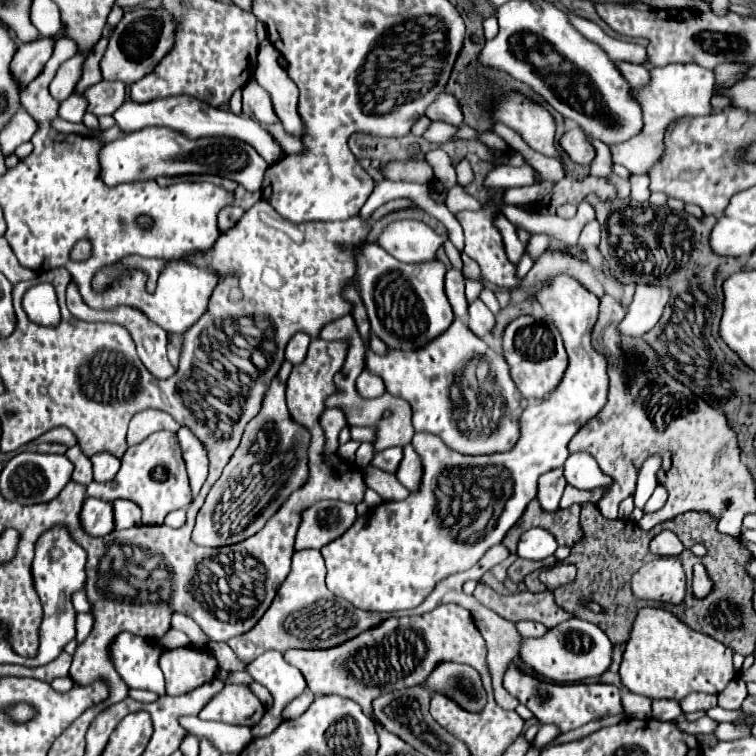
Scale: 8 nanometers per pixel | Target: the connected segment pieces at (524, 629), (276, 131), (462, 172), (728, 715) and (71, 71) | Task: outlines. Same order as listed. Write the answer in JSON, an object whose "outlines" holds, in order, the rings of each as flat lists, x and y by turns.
{"outlines":[[[517,622,517,630,523,638,537,638,541,632,543,632,543,636,547,634,547,628,537,622]],[[281,124,261,125,264,129,269,130,269,132,273,132,273,138,277,138,277,144,279,144,287,154,299,154,299,152,303,150,301,140,295,138,295,136,291,136,291,134,287,134]],[[466,158,459,162,459,168,455,168,457,174,457,183,465,186,471,183,474,179,474,173]],[[719,706,707,710,707,716,713,718,715,722,733,722,737,718,743,718,743,712,741,710,723,710]],[[81,52,61,64,61,68,57,70,57,74,49,86,49,92,55,100,63,102,65,98,69,98,69,94,75,92,75,86,81,78,81,70,83,70,83,62,85,62,87,54,89,52]]]}

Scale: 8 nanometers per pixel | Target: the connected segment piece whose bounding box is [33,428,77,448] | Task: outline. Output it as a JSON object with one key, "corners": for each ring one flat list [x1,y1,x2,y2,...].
{"corners":[[53,428,47,434,43,434,39,440,35,440,33,444,41,444,41,442,57,442,57,444,65,444,65,446,75,446,75,436,67,430,67,428]]}

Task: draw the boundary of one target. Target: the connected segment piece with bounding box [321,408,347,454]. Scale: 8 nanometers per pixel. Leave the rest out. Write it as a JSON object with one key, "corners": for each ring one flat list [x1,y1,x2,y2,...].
{"corners":[[331,408,331,410,325,410,325,414,323,414,323,418,321,418,321,424,323,424,325,436,327,436,327,446,325,446,325,450,333,454,333,452,337,450,337,446,339,446,337,436,339,436,341,428,347,426,347,424,345,424,345,416,343,416,341,410]]}

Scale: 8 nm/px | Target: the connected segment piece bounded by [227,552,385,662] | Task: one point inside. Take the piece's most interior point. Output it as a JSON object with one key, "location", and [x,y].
{"location":[304,614]}

